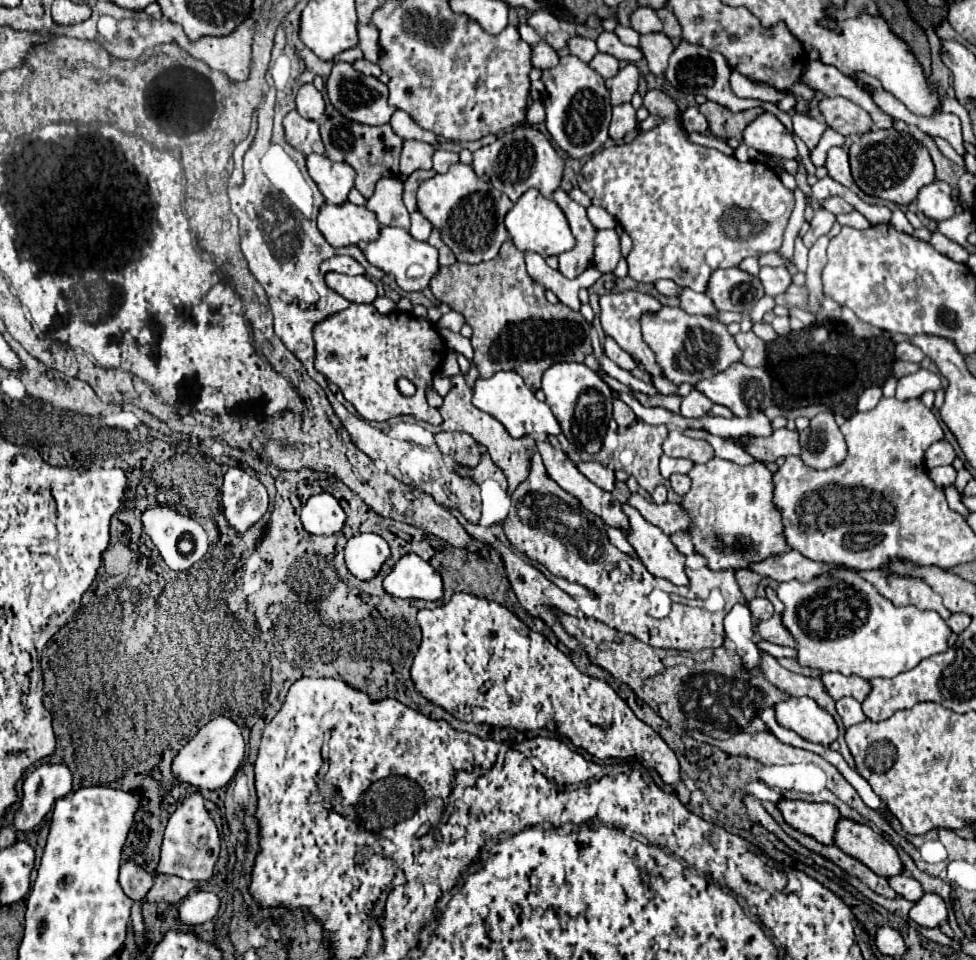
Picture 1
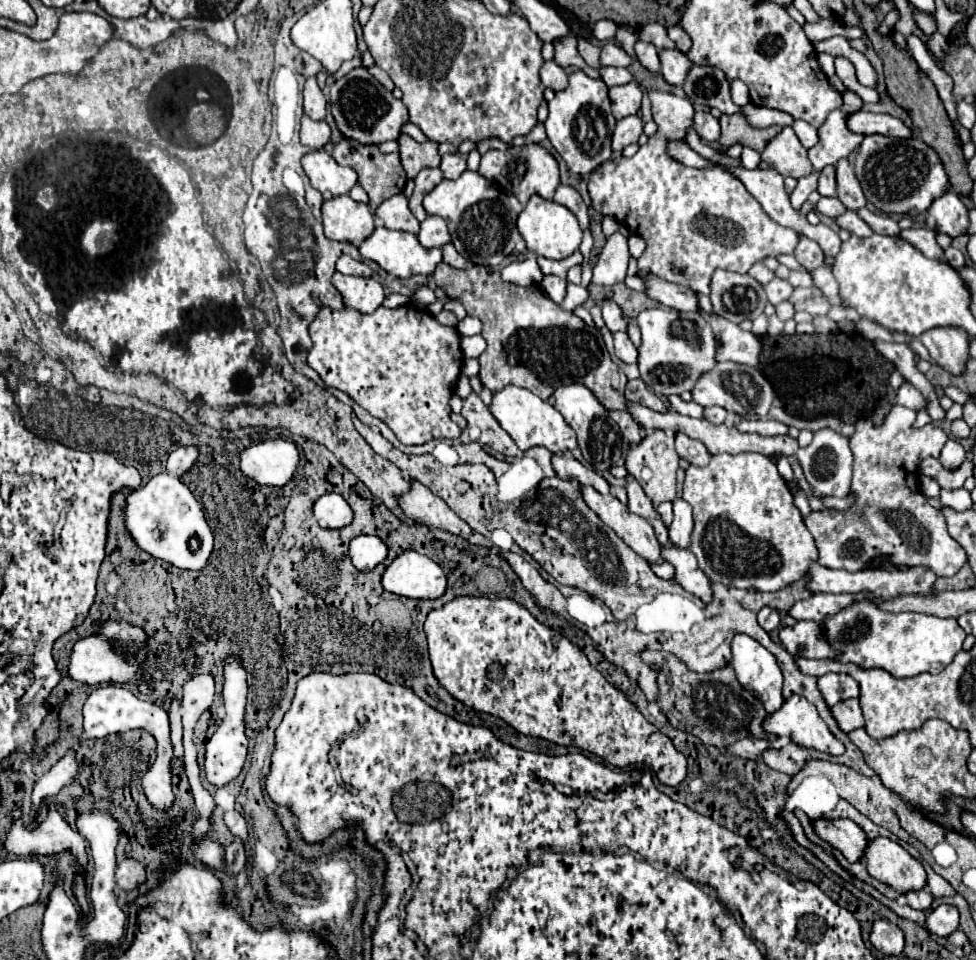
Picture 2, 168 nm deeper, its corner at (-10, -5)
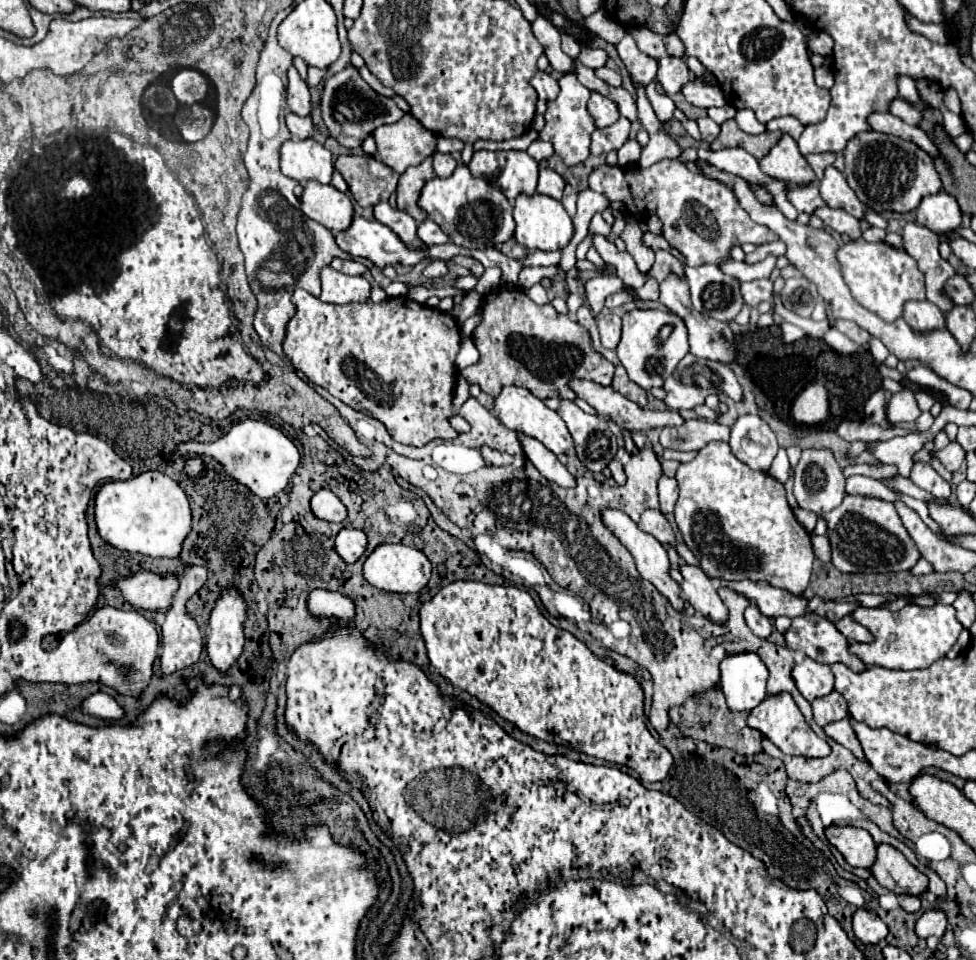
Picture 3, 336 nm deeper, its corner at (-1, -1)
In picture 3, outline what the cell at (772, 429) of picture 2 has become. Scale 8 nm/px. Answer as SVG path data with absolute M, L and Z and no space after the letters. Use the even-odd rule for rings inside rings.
M689 419L681 427L663 427L659 441L675 451L699 451L709 441L729 441L729 427L719 421Z

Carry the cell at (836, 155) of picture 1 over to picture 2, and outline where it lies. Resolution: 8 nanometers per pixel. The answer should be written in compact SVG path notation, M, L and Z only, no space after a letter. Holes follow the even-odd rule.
M840 159L836 163L836 193L838 193L836 197L846 205L846 209L858 211L860 207L866 205L866 197L848 159Z

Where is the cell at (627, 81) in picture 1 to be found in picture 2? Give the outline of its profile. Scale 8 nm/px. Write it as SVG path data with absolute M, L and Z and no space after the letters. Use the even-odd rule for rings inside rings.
M628 83L622 87L610 87L608 97L612 101L612 115L616 117L616 121L620 121L628 115L636 115L636 111L640 109L642 91L636 83Z

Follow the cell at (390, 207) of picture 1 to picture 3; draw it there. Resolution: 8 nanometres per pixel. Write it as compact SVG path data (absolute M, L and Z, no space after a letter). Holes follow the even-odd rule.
M381 201L379 205L375 205L373 213L375 213L375 219L379 223L391 227L403 243L407 243L409 247L413 245L413 241L417 237L417 221L411 215L403 213L401 209L391 207L389 201Z

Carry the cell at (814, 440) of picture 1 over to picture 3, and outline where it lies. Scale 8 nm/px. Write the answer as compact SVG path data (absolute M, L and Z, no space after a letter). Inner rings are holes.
M819 447L819 449L805 449L801 453L801 459L795 467L795 485L793 485L793 495L799 503L799 507L803 509L809 509L817 515L825 515L829 513L831 509L835 509L843 497L847 495L845 493L845 477L841 473L841 467L839 463L835 461L835 455L829 447Z

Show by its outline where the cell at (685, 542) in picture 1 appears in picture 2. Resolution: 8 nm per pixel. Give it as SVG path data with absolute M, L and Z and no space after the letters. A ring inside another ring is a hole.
M674 499L674 521L670 525L670 541L676 547L688 547L690 545L690 535L692 535L692 507L684 499Z

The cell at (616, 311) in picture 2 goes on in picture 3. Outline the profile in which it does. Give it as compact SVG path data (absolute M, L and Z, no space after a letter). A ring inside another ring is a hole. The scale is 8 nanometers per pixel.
M601 275L601 277L595 277L595 279L589 279L585 283L585 297L591 305L591 311L595 315L599 315L603 311L603 303L605 303L605 297L611 295L611 293L617 293L619 287L621 287L621 279L617 275Z

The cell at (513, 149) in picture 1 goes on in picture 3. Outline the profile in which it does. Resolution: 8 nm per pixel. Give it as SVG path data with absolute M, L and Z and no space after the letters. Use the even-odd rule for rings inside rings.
M475 151L471 163L467 165L475 177L483 177L489 185L501 189L509 203L515 203L519 193L533 195L539 179L539 161L535 161L525 151Z

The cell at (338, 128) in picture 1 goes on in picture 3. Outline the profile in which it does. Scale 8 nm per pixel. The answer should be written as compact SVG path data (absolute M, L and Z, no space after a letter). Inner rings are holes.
M339 155L335 169L343 175L361 207L373 207L379 201L387 201L397 189L399 175L387 169L377 155Z

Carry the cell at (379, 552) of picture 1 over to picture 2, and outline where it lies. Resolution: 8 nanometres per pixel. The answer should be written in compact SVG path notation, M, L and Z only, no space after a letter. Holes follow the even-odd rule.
M358 535L350 541L352 565L360 571L370 571L382 563L388 555L388 547L376 535Z

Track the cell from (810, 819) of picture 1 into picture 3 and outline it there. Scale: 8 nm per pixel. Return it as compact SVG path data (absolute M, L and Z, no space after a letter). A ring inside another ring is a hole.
M835 825L835 829L825 829L825 837L845 857L849 865L865 867L865 869L873 865L877 845L873 843L871 835L865 829L853 825L845 825L845 827Z

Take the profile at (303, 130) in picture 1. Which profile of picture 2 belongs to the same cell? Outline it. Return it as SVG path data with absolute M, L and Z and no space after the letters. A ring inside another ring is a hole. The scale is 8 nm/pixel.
M302 117L300 141L310 149L322 149L330 141L330 127L326 121L312 121L310 117Z

